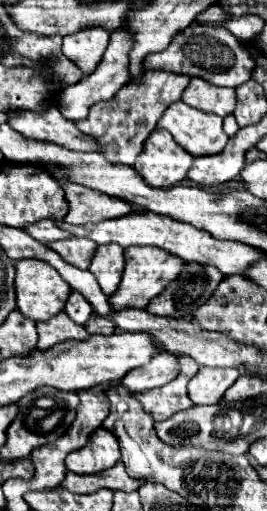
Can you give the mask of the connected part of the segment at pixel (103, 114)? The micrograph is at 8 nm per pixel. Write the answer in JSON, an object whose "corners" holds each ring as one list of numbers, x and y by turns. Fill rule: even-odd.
{"corners":[[162,70,144,72,138,80,126,84,112,100,94,104,90,108,88,118,76,122,76,126,84,134,90,134,100,142,102,152,108,162,134,166,134,160,136,160,144,140,156,128,164,110,172,102,182,100,182,92,188,86,188,80,190,80,190,76,184,76,184,74,172,74,172,72,162,72]]}

